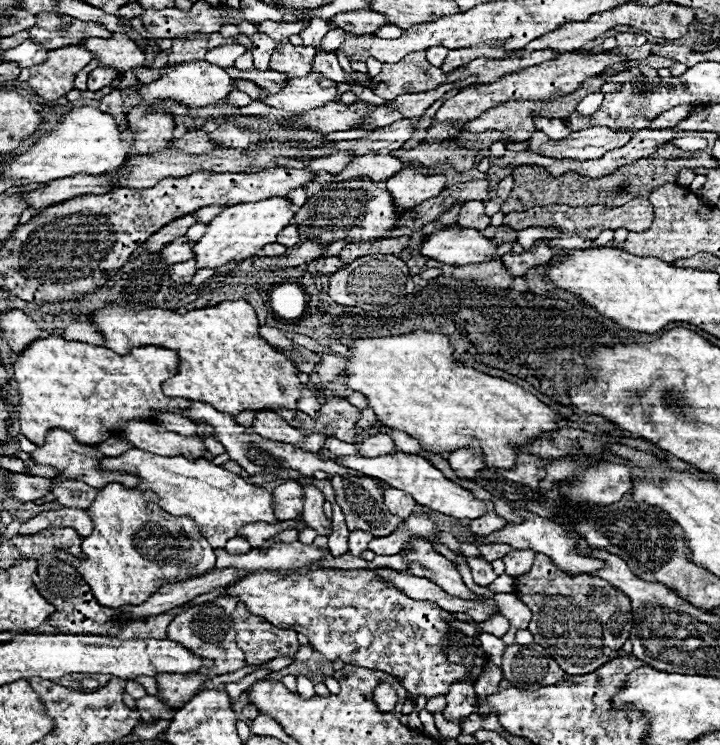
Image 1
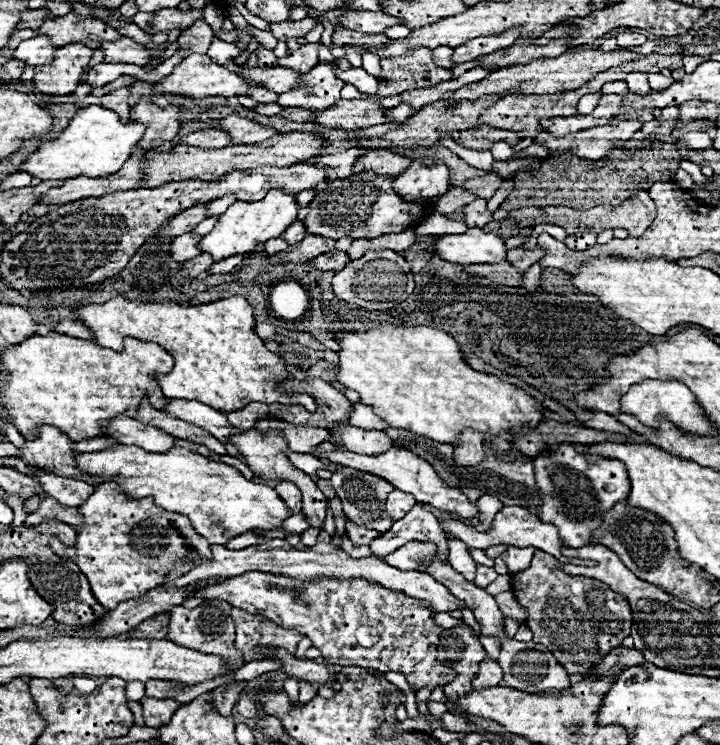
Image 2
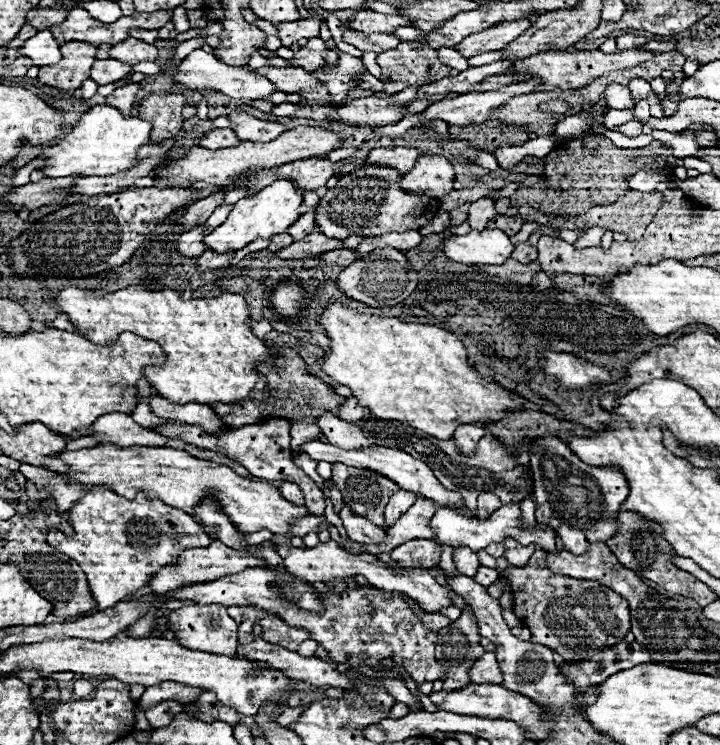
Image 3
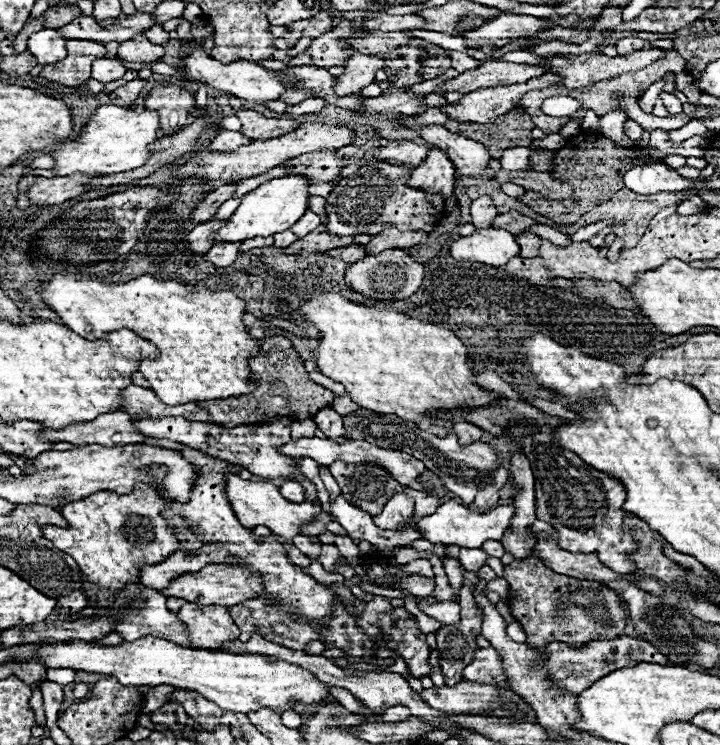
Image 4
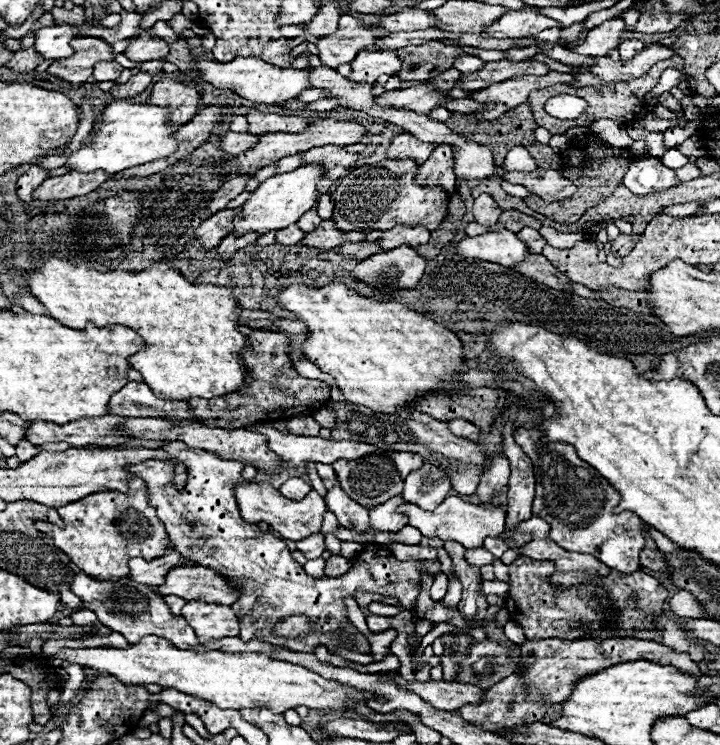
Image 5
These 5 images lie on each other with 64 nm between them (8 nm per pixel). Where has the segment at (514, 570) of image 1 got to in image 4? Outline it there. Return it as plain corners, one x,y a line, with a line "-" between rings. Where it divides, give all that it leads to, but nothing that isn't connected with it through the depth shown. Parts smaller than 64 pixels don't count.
508,532
508,534
504,534
502,544
504,544
506,552
514,556
514,560
522,560
532,554
536,540
532,540
532,538
528,540
526,534
520,534
520,532

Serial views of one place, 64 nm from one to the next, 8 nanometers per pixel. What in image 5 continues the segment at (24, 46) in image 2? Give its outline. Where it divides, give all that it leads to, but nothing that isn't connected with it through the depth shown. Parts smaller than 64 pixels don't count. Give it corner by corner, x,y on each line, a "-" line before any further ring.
48,26
34,32
34,50
44,60
60,60
72,56
70,40
74,38
72,26

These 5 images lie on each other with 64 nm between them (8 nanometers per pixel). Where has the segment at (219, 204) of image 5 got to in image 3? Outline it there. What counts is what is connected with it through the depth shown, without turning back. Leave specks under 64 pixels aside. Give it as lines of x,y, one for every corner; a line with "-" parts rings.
214,192
208,198
202,198
198,202
194,202
192,206
186,208
186,214
178,218
178,224
182,226
182,230
192,230
194,226
200,226
206,222
206,218
214,212
214,208
222,202
224,192

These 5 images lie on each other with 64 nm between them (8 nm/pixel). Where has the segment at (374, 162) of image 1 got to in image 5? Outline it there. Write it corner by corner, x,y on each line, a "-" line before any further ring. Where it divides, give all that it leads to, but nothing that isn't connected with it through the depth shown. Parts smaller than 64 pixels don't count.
400,134
400,136
392,138
392,144
388,146
386,158
390,158
390,160
416,158
418,164
422,164
424,160
428,160
432,150
434,150
434,144
422,142
416,136
412,136
412,134

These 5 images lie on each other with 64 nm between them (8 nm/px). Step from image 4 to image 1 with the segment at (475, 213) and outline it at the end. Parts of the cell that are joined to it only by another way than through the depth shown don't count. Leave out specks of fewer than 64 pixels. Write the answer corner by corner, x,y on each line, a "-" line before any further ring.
472,200
472,202
464,202
460,206
460,212
458,212
458,220
456,220
460,226
466,226
466,228
488,228
490,226
490,218
484,214
484,204
480,200

